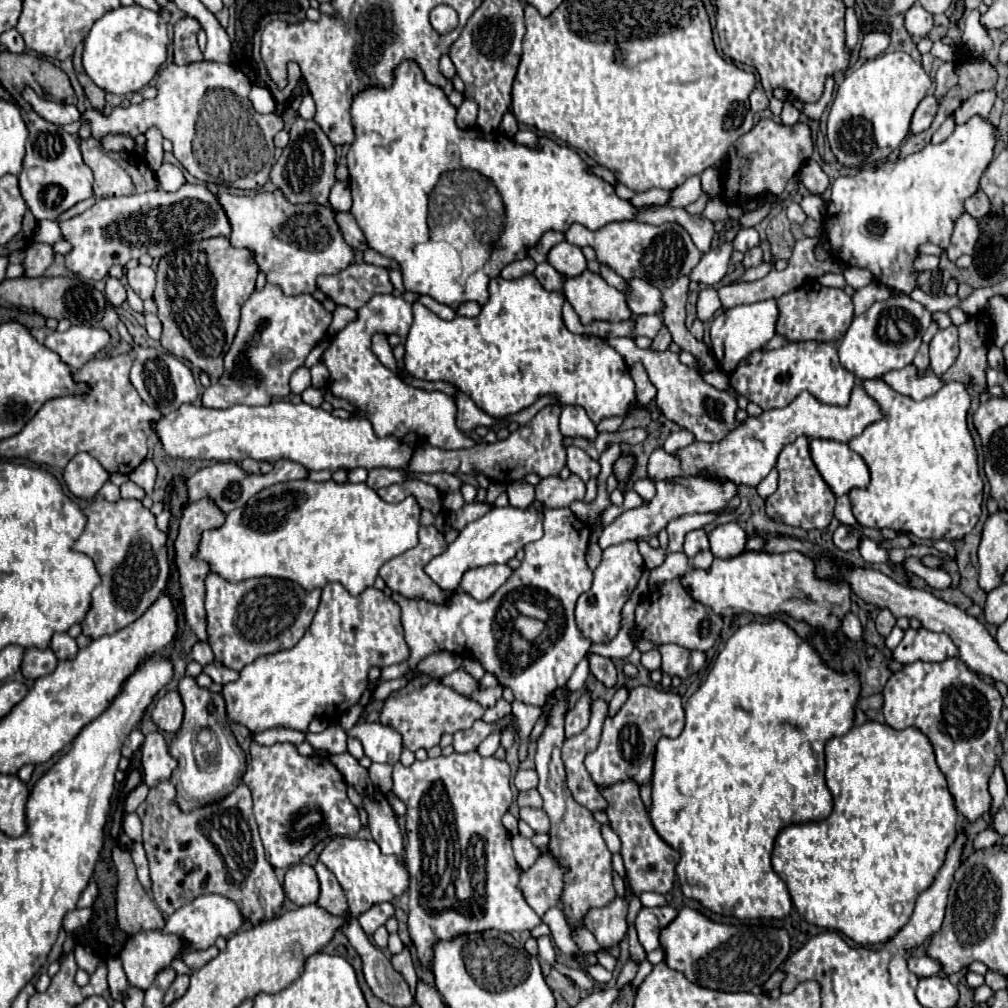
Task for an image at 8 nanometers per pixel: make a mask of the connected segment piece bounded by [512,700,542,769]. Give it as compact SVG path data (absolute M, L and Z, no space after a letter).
M518 700L512 702L512 714L518 724L518 758L520 758L520 768L535 768L534 757L536 754L537 740L530 743L530 732L538 718L542 716L542 708L538 706L528 706L528 704L518 704Z

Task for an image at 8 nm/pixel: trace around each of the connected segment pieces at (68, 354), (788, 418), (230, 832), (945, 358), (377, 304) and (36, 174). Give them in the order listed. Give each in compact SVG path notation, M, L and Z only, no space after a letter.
M72 326L66 332L52 332L46 338L46 346L56 352L62 362L70 364L74 370L82 368L94 354L104 350L110 342L110 334L104 328Z
M856 386L852 390L850 402L846 406L828 406L818 402L814 396L808 392L802 392L798 398L794 398L788 406L784 408L774 408L774 410L764 410L760 416L748 416L744 422L738 422L734 430L730 430L720 442L692 442L686 448L678 450L676 454L668 454L664 448L656 448L650 454L648 460L648 478L652 482L656 480L672 480L672 478L688 478L688 476L702 476L706 474L716 474L724 478L732 478L736 484L746 484L746 486L758 486L758 482L776 466L776 458L782 452L782 448L790 442L794 442L798 436L806 438L830 438L838 442L850 442L854 436L858 436L868 424L876 422L882 418L880 408L874 404L874 400L864 392L862 386Z
M170 782L156 784L136 810L144 824L144 848L150 860L152 896L158 908L170 916L182 908L182 904L188 904L202 894L218 892L230 896L250 922L262 922L262 918L278 914L282 910L284 890L276 880L274 868L264 858L252 814L252 796L246 784L240 784L224 800L196 808L190 814L176 808L174 796L176 790Z
M948 326L944 330L938 330L936 336L930 342L930 368L934 374L946 372L950 364L958 358L958 330L956 326Z
M392 294L372 296L368 304L364 304L358 310L358 316L332 338L330 346L324 350L320 358L320 362L330 372L328 390L338 398L346 398L348 402L356 404L362 416L368 416L378 436L392 434L392 436L398 436L398 440L402 440L404 434L416 432L424 436L428 444L442 450L454 450L454 448L466 448L466 446L472 448L476 442L464 436L454 422L456 404L452 396L444 392L426 392L426 390L408 386L406 382L402 382L402 378L390 372L370 350L370 338L376 332L382 332L382 334L396 332L398 324L410 324L410 322L412 322L412 304L406 302L402 296L398 298Z
M24 112L24 120L30 136L26 142L24 170L18 176L20 190L36 220L56 220L62 212L92 196L94 176L82 160L76 136L68 134L62 126L42 120L36 112Z

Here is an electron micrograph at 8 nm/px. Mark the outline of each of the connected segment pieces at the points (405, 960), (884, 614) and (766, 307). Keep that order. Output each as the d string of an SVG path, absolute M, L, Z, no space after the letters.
M404 948L402 954L396 954L396 956L392 958L392 966L394 966L396 972L400 972L402 978L406 980L406 984L408 984L408 988L410 988L410 994L416 996L418 978L416 978L416 970L414 970L414 964L412 964L412 958L410 958L408 948Z
M880 610L880 614L878 614L878 618L876 618L876 630L882 634L882 636L888 636L890 634L890 630L894 628L894 624L896 624L896 618L894 618L894 614L890 612L890 610Z
M764 300L756 304L746 304L746 306L734 306L718 314L712 322L710 336L712 336L712 356L718 362L720 370L726 374L732 374L742 360L748 360L752 352L760 350L768 340L774 338L774 328L778 320L778 306L776 300Z

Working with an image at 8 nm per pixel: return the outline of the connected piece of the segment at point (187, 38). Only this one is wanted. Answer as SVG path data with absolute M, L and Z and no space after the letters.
M182 18L174 26L174 64L190 64L202 60L202 52L196 42L200 22L196 18Z

